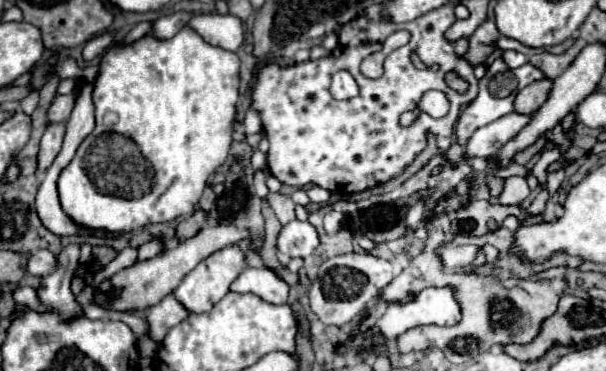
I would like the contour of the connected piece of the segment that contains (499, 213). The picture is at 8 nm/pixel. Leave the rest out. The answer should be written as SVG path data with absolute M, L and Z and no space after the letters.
M469 200L461 210L451 214L451 228L463 236L483 236L501 228L507 216L515 216L519 222L529 220L529 212L521 206L491 204L487 200Z

